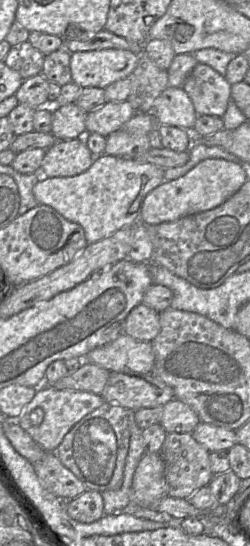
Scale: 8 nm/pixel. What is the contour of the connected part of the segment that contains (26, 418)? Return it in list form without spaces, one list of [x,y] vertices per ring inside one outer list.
[[[44,380],[37,387],[35,396],[26,405],[23,413],[16,421],[46,452],[55,453],[70,429],[104,402],[101,394],[77,390],[58,390],[47,385]]]

